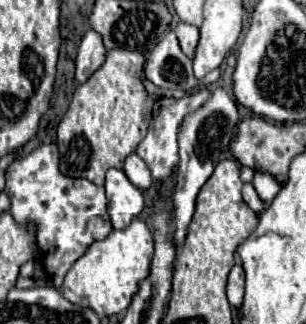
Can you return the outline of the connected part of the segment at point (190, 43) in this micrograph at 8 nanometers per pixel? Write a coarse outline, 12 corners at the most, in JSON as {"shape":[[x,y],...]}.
{"shape":[[179,22],[175,34],[181,50],[193,58],[199,28]]}

